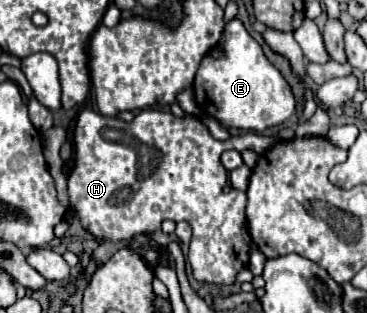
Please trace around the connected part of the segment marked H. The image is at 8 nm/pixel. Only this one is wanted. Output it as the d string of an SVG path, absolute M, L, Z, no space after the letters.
M146 109L146 111L140 111L132 123L126 123L118 117L104 117L96 111L82 111L76 119L76 127L74 127L74 137L72 137L72 143L74 143L74 169L68 177L68 199L70 203L74 205L76 209L76 215L80 217L80 223L82 227L94 235L96 239L108 239L108 241L130 241L132 237L136 235L144 235L144 233L154 233L160 223L164 219L172 219L172 221L188 221L192 225L192 241L189 243L189 252L187 260L192 265L192 273L198 281L204 281L204 283L210 283L210 285L232 285L234 283L234 277L240 269L244 269L248 265L248 259L250 259L250 253L252 249L248 247L248 237L244 233L244 207L247 205L246 192L239 191L237 189L231 189L228 193L223 193L224 185L228 181L228 171L224 169L224 165L220 163L220 155L222 151L226 149L253 149L256 153L262 154L266 149L270 149L274 145L274 137L268 137L268 135L258 135L258 133L246 133L243 136L231 136L226 141L218 141L210 135L208 127L196 119L194 115L184 115L182 119L174 117L170 111L160 111L160 109Z

